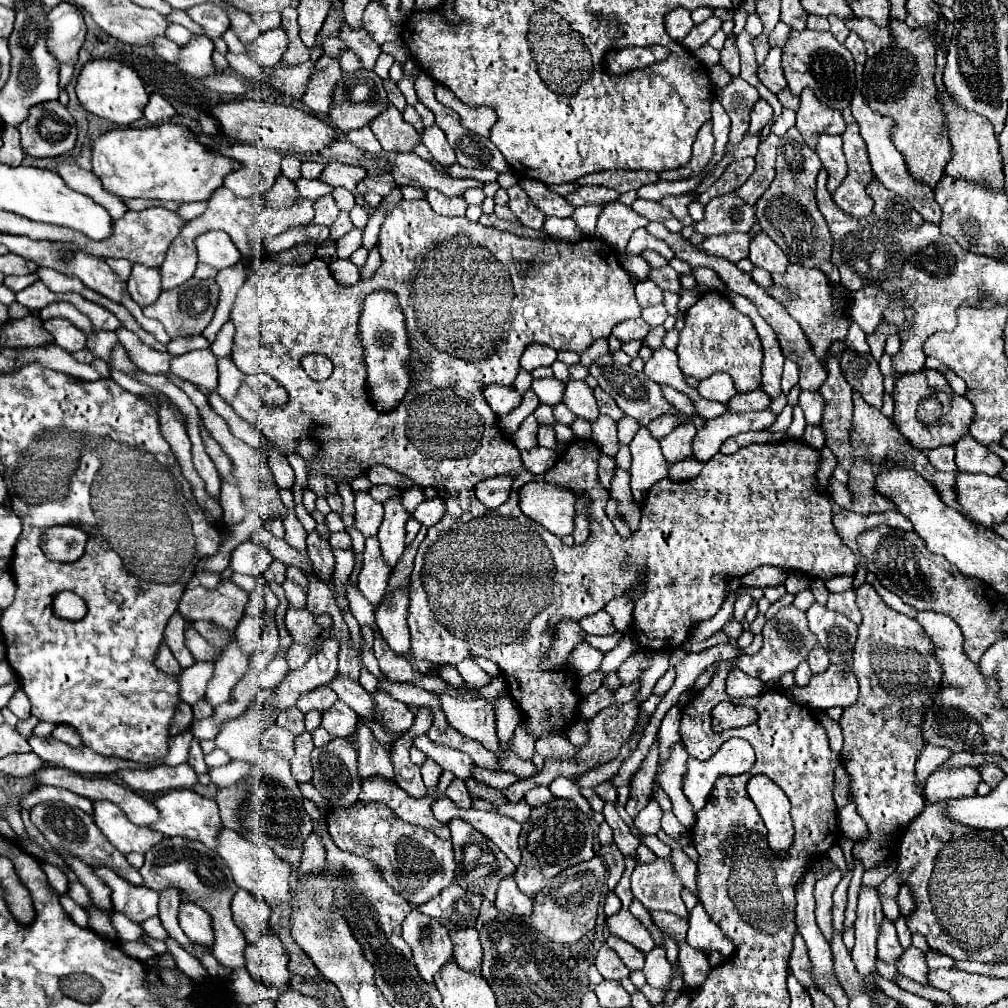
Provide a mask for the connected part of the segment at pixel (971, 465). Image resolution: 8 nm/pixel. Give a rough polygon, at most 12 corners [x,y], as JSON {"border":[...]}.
{"border":[[970,434],[954,444],[960,472],[996,476],[1004,466]]}

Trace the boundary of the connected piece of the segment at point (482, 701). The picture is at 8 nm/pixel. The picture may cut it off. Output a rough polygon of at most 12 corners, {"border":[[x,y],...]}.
{"border":[[440,694],[452,728],[500,756],[498,698],[462,700]]}

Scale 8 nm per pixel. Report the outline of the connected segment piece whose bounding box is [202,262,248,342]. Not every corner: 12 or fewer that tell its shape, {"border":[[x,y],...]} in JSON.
{"border":[[246,262],[218,272],[220,302],[202,334],[214,342],[230,320],[236,292],[248,276]]}

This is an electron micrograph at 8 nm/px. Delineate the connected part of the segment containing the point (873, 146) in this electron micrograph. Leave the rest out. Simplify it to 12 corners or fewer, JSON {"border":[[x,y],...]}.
{"border":[[862,96],[850,110],[868,146],[870,164],[888,190],[938,224],[932,188],[908,174],[890,142],[890,118]]}

